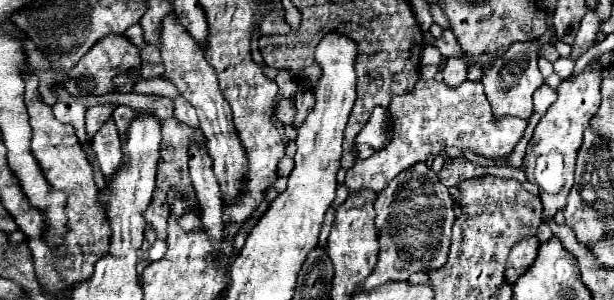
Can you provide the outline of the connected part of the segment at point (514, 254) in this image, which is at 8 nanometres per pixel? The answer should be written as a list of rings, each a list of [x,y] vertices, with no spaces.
[[[523,238],[509,254],[507,266],[505,266],[505,280],[509,284],[515,284],[521,274],[527,272],[527,268],[535,262],[539,250],[539,240],[533,238]]]

